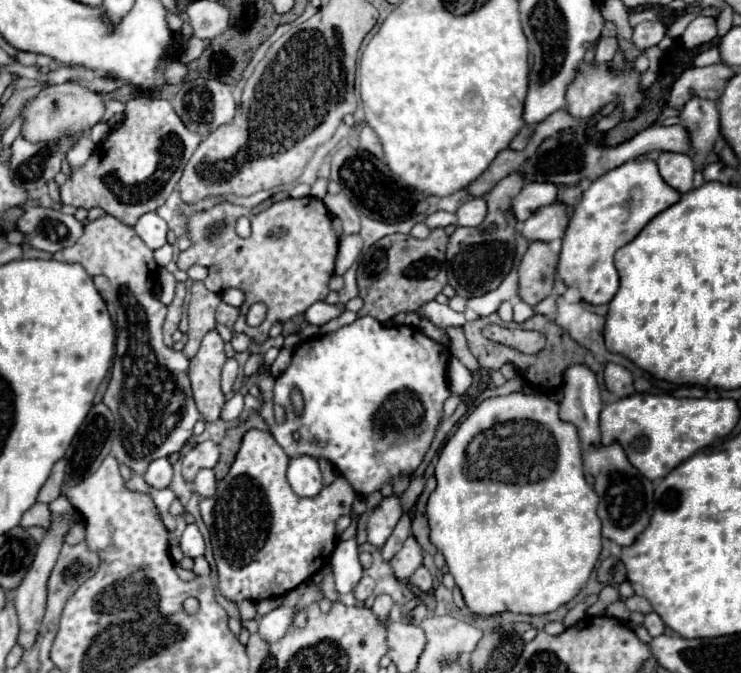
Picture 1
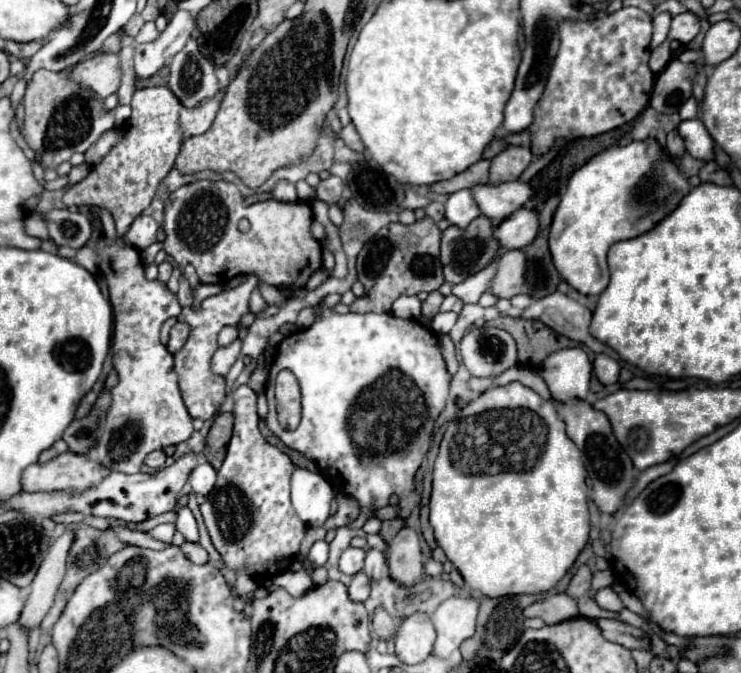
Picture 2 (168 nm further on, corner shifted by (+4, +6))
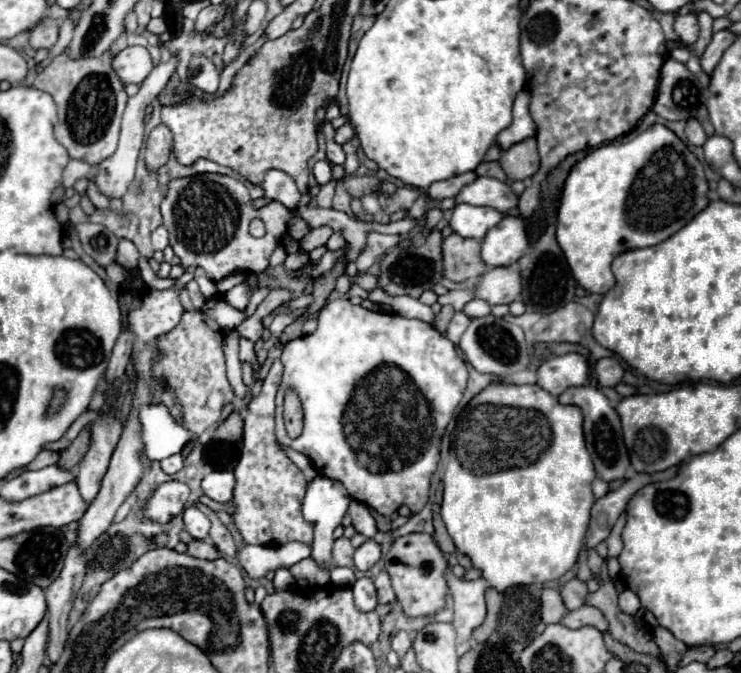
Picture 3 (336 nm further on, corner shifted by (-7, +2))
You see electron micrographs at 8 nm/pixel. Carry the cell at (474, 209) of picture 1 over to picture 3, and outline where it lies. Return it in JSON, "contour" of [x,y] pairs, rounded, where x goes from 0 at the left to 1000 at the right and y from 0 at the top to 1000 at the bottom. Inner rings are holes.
{"contour":[[[619,302],[611,311],[609,322],[609,340],[619,346],[622,352],[638,352],[638,355],[652,355],[655,346],[668,337],[679,319],[663,308],[641,308],[630,302]]]}

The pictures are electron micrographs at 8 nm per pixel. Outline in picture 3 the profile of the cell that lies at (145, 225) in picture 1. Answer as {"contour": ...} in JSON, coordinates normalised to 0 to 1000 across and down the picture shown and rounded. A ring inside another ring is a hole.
{"contour":[[[212,337],[204,346],[204,355],[206,355],[206,370],[223,370],[228,364],[228,358],[225,358],[225,340],[223,337]]]}

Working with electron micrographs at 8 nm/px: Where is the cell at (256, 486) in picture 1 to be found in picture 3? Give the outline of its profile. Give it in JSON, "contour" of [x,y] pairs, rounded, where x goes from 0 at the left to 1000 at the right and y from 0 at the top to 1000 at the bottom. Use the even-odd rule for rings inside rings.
{"contour":[[[379,536],[366,542],[363,557],[355,563],[352,584],[339,590],[331,611],[328,670],[317,694],[320,721],[314,727],[314,780],[325,792],[333,810],[385,810],[393,804],[422,807],[422,786],[406,765],[406,744],[412,736],[414,715],[406,697],[382,673],[371,655],[371,584],[382,557]]]}

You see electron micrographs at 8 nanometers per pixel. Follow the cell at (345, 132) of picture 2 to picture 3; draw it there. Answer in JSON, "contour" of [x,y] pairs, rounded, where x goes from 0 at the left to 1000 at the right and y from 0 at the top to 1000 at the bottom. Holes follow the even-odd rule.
{"contour":[[[466,183],[463,189],[457,189],[457,192],[455,192],[455,201],[452,201],[452,210],[455,210],[457,215],[463,215],[463,212],[474,210],[476,204],[479,204],[479,192],[476,192],[476,186],[474,186],[474,183]]]}

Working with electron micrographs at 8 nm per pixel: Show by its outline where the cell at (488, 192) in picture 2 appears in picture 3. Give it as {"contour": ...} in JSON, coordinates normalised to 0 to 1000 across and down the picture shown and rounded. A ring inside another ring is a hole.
{"contour":[[[644,263],[638,272],[625,278],[625,284],[614,293],[614,299],[663,308],[663,311],[671,311],[673,316],[684,319],[690,311],[698,308],[700,290],[692,287],[687,272],[679,272],[665,263]]]}

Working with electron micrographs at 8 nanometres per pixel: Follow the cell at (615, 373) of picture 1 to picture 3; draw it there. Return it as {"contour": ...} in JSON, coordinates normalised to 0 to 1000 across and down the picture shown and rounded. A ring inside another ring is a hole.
{"contour":[[[827,530],[808,533],[803,542],[803,560],[811,575],[833,575],[841,563],[841,545]]]}

